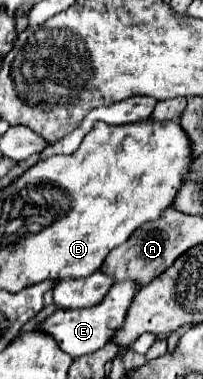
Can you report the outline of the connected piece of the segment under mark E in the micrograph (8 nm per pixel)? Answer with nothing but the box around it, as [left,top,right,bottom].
[40,279,140,357]

